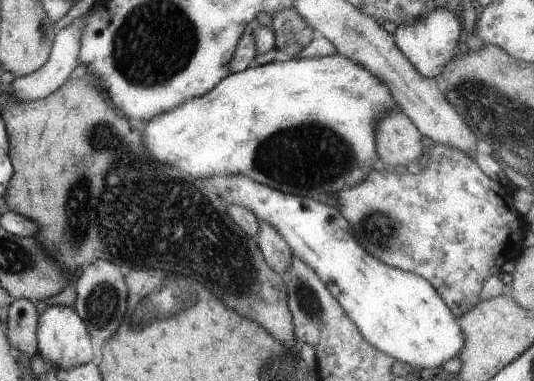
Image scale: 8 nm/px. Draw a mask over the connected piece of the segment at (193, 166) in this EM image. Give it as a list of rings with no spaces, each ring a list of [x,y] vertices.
[[[337,53],[323,57],[295,57],[231,72],[202,96],[184,101],[175,109],[143,122],[143,141],[145,149],[157,161],[175,165],[199,179],[241,174],[286,194],[315,197],[363,181],[372,169],[373,161],[378,159],[374,140],[376,121],[386,110],[397,107],[388,87],[353,60]]]

